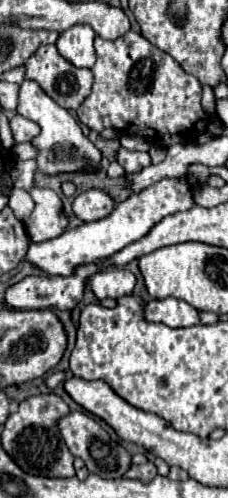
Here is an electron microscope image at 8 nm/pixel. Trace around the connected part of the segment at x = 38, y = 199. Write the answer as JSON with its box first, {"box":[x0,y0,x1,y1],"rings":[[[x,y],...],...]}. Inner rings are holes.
{"box":[25,187,67,243],"rings":[[[33,187],[29,193],[35,201],[35,209],[29,221],[25,223],[29,241],[41,243],[59,237],[67,227],[67,219],[61,211],[61,199],[57,197],[57,193],[51,189],[37,189],[37,187]]]}

